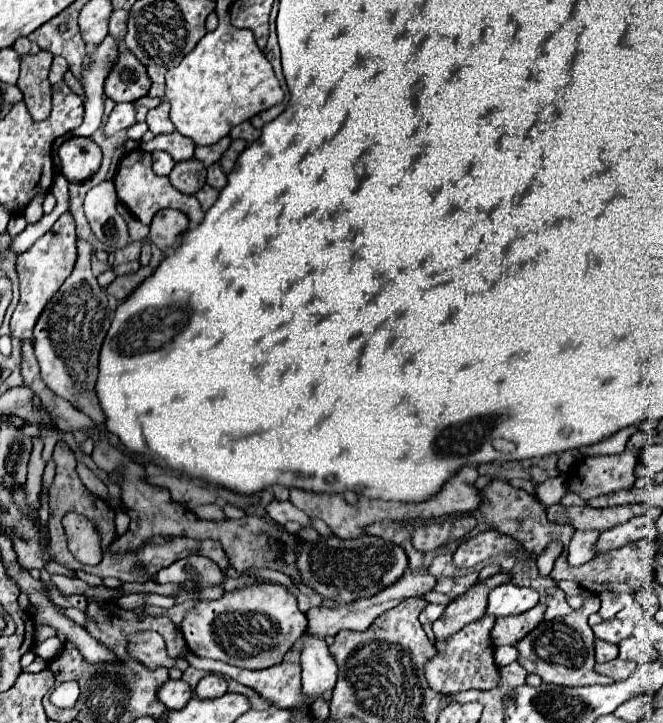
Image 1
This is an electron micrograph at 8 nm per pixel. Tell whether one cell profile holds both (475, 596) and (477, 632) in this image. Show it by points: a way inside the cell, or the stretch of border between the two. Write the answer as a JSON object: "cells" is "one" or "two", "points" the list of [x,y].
{"cells":"two","points":[[436,640],[449,640],[450,637],[453,637],[456,633],[459,633],[466,625],[479,621],[485,614]]}

